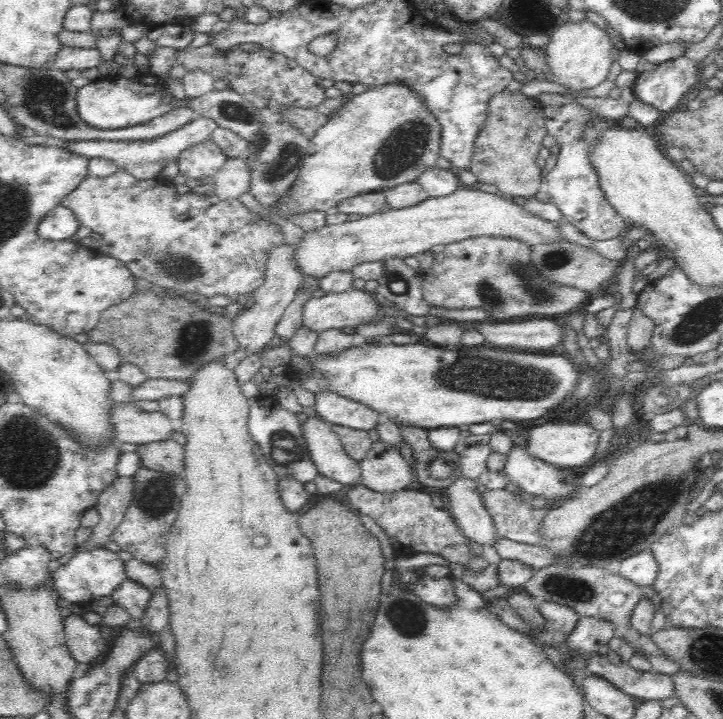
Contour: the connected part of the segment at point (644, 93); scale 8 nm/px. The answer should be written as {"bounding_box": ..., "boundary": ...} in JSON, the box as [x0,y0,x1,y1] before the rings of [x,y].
{"bounding_box":[632,55,701,115],"boundary":[[[682,55],[658,64],[656,69],[639,73],[636,84],[632,86],[635,98],[653,106],[663,115],[672,113],[682,102],[682,96],[688,88],[696,84],[696,80],[700,78],[701,70],[697,68],[697,64],[698,62],[692,62],[687,56]]]}

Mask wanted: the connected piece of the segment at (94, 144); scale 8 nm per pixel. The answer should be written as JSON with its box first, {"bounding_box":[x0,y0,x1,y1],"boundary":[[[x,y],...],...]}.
{"bounding_box":[66,117,216,180],"boundary":[[[195,117],[188,124],[184,124],[181,129],[173,130],[168,134],[160,135],[160,138],[154,140],[86,140],[68,142],[66,149],[68,151],[92,158],[103,158],[104,160],[111,160],[118,171],[129,172],[138,180],[156,179],[158,174],[166,168],[168,163],[176,163],[177,158],[189,147],[201,144],[206,140],[210,140],[216,122],[206,117]]]}

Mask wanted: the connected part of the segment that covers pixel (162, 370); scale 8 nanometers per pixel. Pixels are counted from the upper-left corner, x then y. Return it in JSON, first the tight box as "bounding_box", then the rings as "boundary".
{"bounding_box":[88,288,239,381],"boundary":[[[151,288],[149,291],[136,289],[128,300],[103,310],[96,327],[88,332],[88,338],[92,343],[104,342],[114,347],[122,363],[138,366],[148,379],[168,381],[189,380],[204,364],[222,360],[227,355],[234,354],[239,348],[239,343],[233,334],[232,319],[208,310],[197,309],[182,297],[156,295]]]}

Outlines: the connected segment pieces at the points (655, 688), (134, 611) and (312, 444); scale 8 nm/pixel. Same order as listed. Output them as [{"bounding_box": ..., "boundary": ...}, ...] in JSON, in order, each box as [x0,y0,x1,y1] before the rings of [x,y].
[{"bounding_box":[586,651,675,702],"boundary":[[[598,651],[592,656],[586,656],[586,671],[590,675],[606,678],[622,692],[634,697],[637,702],[664,700],[675,696],[674,675],[654,671],[640,672],[634,670],[628,662],[615,665]]]},{"bounding_box":[110,578,150,620],"boundary":[[[127,578],[110,596],[113,604],[126,609],[131,619],[140,620],[150,595],[146,587]]]},{"bounding_box":[300,417,361,489],"boundary":[[[314,417],[300,425],[320,479],[336,481],[345,489],[361,485],[360,463],[348,456],[330,424]]]}]

